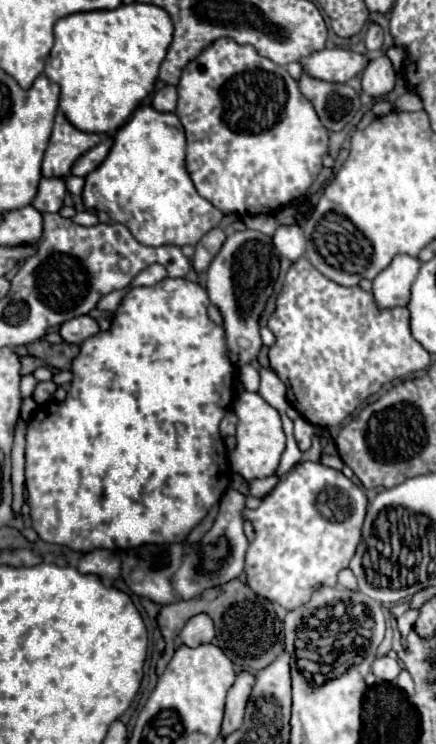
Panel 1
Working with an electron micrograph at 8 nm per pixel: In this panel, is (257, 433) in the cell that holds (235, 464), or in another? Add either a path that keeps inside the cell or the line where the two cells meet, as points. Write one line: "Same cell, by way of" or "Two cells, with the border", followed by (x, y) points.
Same cell, by way of (242, 450)

